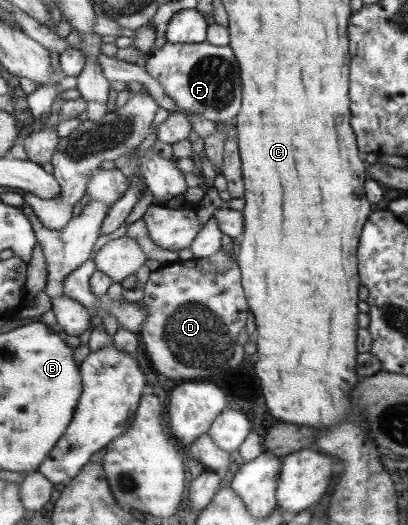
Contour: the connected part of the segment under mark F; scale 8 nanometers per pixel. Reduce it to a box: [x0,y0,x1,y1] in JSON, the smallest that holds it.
[144,41,243,144]

